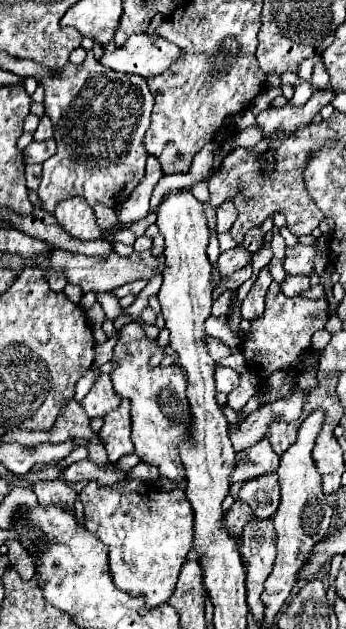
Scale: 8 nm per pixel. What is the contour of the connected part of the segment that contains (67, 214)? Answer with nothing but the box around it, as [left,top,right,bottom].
[54,196,102,242]

